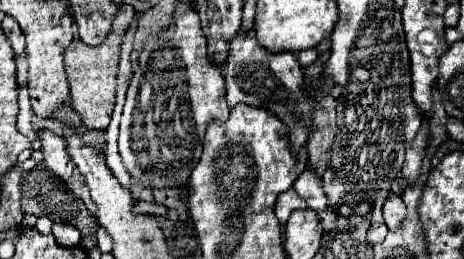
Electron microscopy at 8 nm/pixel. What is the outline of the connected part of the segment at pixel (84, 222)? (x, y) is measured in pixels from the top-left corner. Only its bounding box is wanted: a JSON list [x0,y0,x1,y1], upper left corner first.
[19,165,99,237]

